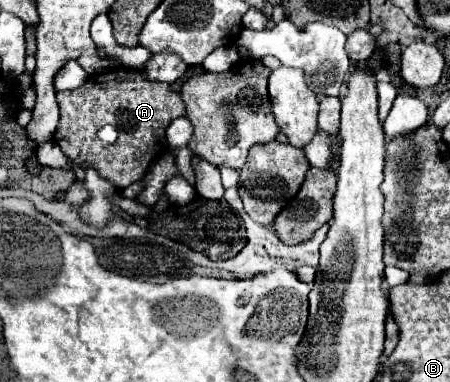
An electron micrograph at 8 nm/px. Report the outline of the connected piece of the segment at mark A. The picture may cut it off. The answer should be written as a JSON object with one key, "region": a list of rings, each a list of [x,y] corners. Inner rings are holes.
{"region":[[[123,66],[91,74],[87,82],[75,90],[57,92],[57,104],[61,120],[55,130],[55,142],[63,154],[81,168],[97,168],[101,176],[121,190],[141,180],[147,168],[169,150],[165,130],[175,118],[185,116],[181,96],[171,90],[167,82],[149,80],[141,70]],[[105,124],[117,128],[119,138],[115,144],[105,144],[97,138],[97,130]]]}

